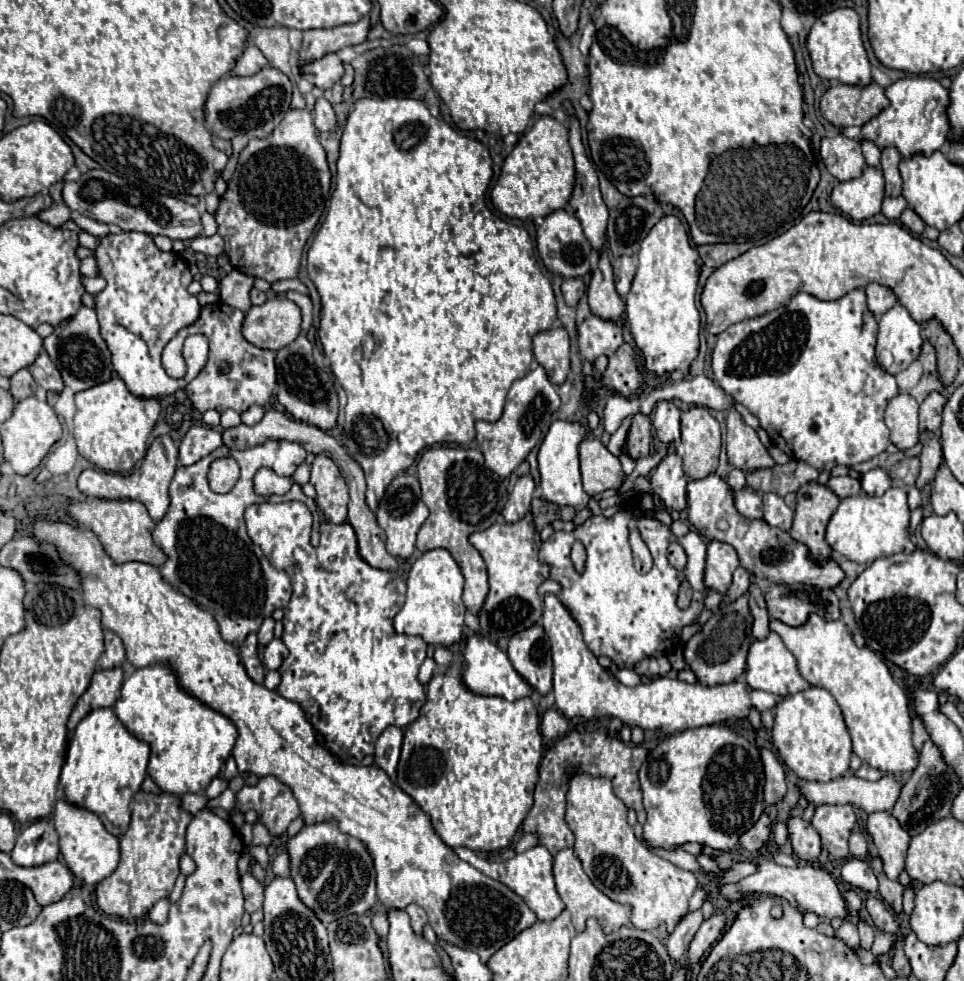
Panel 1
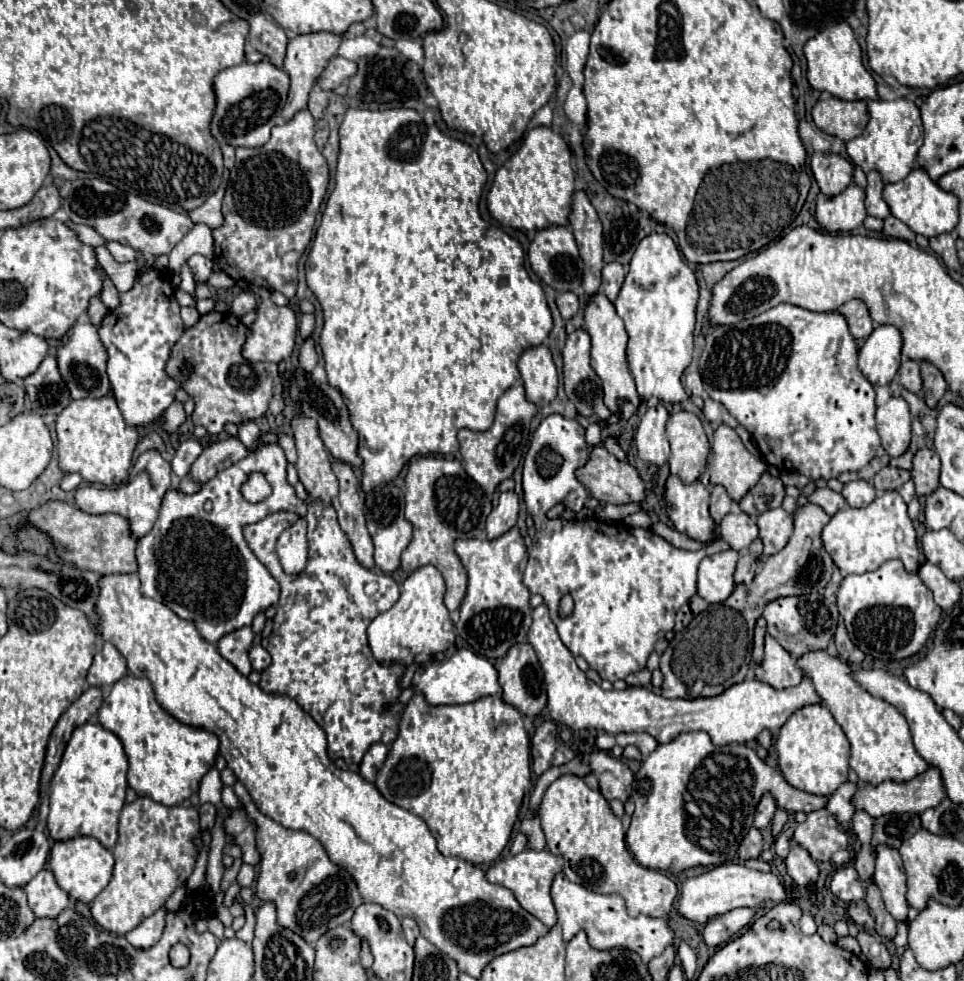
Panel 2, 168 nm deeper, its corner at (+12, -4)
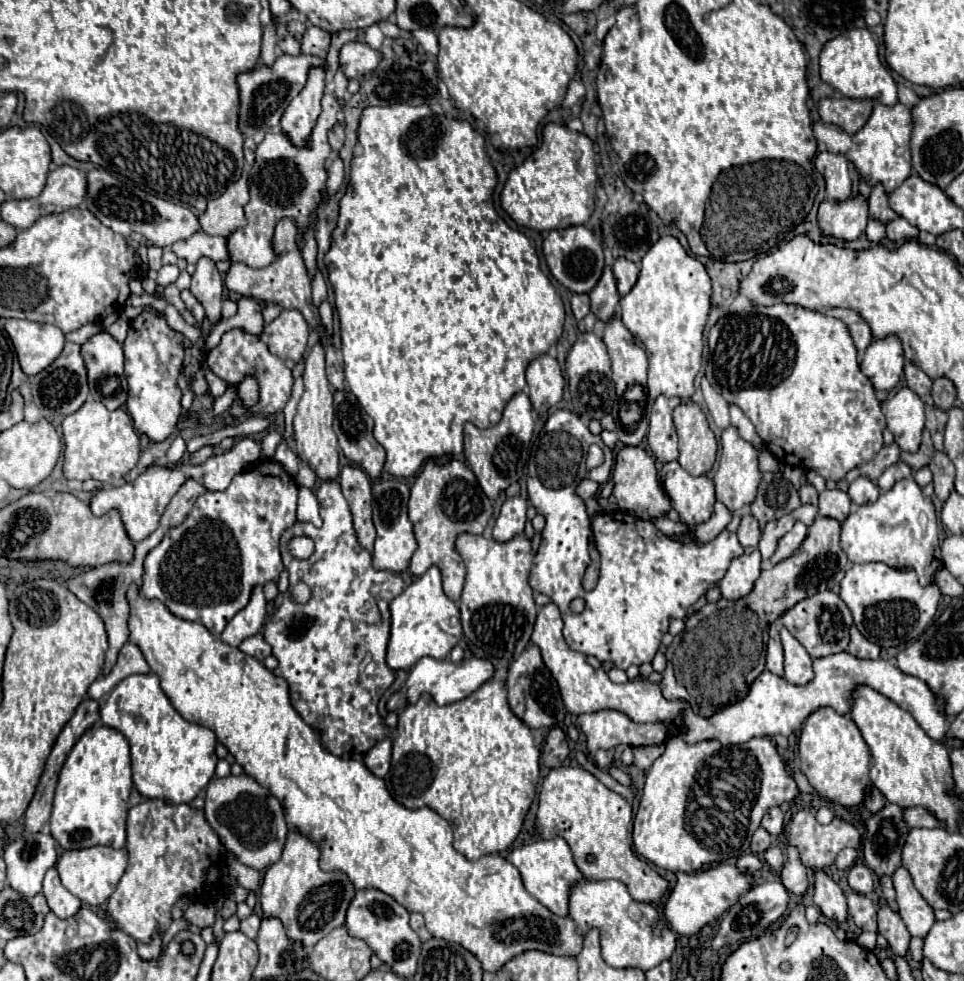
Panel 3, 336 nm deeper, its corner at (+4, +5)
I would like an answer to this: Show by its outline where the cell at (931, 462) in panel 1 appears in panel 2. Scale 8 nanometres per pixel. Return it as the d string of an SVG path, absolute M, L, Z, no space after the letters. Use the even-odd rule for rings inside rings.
M920 450L914 456L914 468L912 468L912 480L916 484L918 496L930 496L938 486L940 476L940 458L934 450Z

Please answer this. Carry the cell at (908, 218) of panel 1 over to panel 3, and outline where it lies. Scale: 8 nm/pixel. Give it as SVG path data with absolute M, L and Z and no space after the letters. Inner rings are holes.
M896 217L894 221L890 221L886 225L886 237L890 241L906 241L906 239L916 239L918 237L918 229L914 225L910 225L904 217Z

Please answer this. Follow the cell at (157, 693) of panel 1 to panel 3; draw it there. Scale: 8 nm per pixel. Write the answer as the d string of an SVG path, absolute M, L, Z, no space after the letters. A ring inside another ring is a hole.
M154 673L122 679L104 701L100 719L130 741L132 779L142 797L160 797L168 803L190 803L214 777L218 763L214 731L182 719L160 689L160 681Z

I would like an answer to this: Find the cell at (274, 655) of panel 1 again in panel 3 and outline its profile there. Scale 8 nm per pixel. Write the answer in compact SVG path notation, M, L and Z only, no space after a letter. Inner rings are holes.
M252 635L252 637L244 639L244 641L240 643L240 647L238 647L238 649L240 649L240 651L244 651L246 655L250 655L250 657L258 659L258 661L264 661L264 659L272 653L272 647L264 641L264 637L262 637L262 635Z

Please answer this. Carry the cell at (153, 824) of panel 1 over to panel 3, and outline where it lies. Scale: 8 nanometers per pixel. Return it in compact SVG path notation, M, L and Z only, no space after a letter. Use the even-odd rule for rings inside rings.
M144 799L136 807L128 811L128 867L116 887L116 891L108 899L108 913L116 921L118 929L126 931L136 941L148 943L156 931L166 931L170 925L170 907L182 895L202 895L204 893L204 871L210 865L216 865L218 859L224 861L224 851L218 835L210 827L202 809L194 809L192 805L180 803L170 805L164 799Z

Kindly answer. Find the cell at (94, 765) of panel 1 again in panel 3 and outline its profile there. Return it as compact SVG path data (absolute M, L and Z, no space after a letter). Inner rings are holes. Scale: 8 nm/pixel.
M106 725L90 727L72 747L60 771L50 831L62 849L84 849L108 845L122 849L126 845L126 813L132 789L130 743Z

